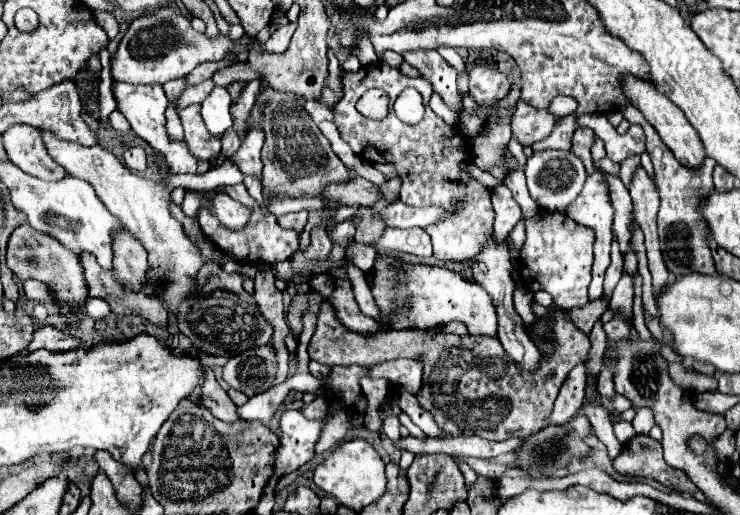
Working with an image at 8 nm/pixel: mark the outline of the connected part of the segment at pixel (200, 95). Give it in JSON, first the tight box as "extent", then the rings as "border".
{"extent":[179,80,215,110],"border":[[[205,80],[205,82],[201,82],[201,84],[189,86],[189,88],[179,96],[179,110],[187,108],[189,104],[201,104],[201,102],[211,94],[213,88],[215,88],[213,80]]]}

